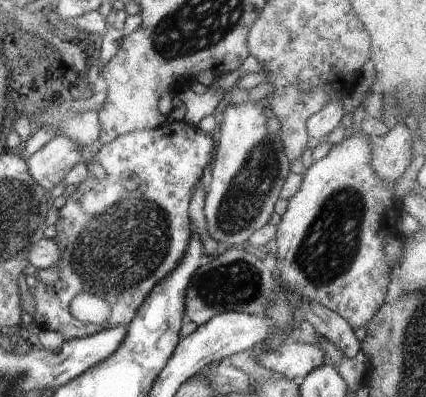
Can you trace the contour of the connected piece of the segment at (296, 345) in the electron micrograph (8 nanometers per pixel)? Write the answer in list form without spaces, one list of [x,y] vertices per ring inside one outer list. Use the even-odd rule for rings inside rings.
[[[291,341],[290,344],[283,343],[279,348],[272,349],[270,353],[264,349],[257,357],[257,363],[283,378],[301,381],[314,369],[328,362],[318,344]]]

